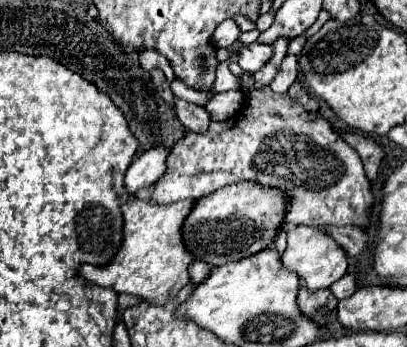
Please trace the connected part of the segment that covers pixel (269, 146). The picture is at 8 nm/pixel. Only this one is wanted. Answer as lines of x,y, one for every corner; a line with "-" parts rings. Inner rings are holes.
243,71
239,77
241,91
245,93
245,111
241,111
235,119
211,123
207,133
185,131
185,137
179,139
169,155
165,175
151,187
137,191
139,199
155,199
157,203
175,203
179,199
201,199
211,195
213,191
237,183
237,181
257,181
269,187
281,187
291,193
291,209
287,215
287,223
293,225
353,225
353,227
369,227
369,215
373,207
371,183
365,177
361,157
355,149
351,149
321,117
319,111
311,113
297,101
293,101
287,93
273,93
269,87
255,89
253,73

